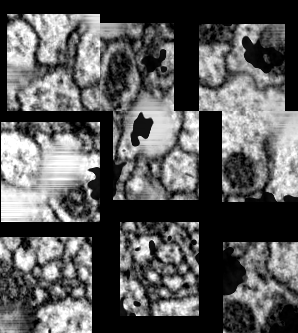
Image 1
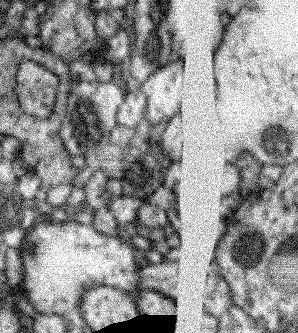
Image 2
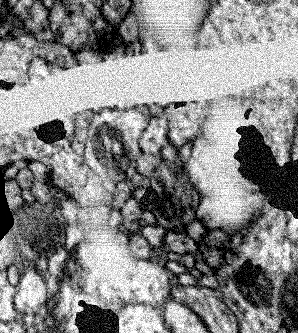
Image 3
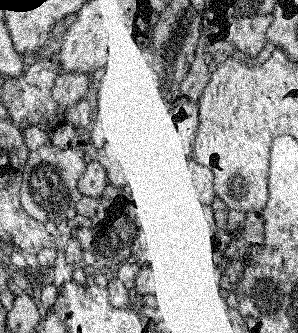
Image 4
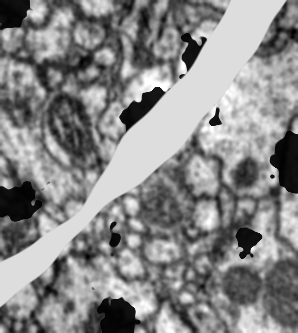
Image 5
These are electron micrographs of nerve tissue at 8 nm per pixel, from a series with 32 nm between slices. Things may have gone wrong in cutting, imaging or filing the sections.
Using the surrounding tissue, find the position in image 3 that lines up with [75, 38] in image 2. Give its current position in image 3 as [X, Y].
[84, 29]

